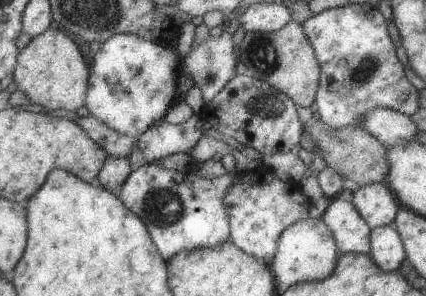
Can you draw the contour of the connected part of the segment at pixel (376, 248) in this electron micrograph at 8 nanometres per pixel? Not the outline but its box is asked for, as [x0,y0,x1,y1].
[371,225,407,272]

